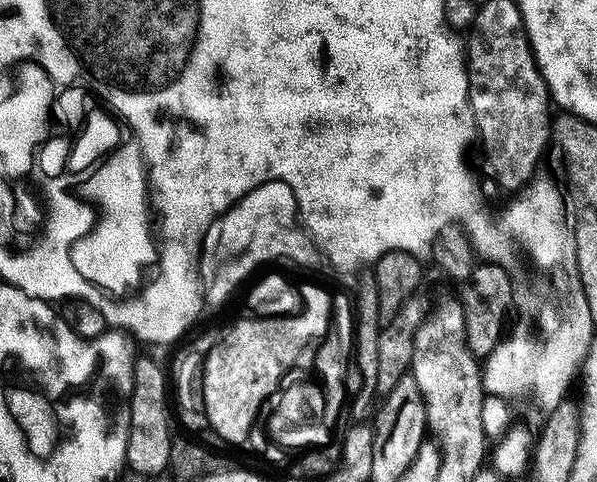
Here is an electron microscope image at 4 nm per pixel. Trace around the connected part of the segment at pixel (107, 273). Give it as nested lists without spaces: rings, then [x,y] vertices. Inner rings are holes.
[[[87,90],[87,106],[79,102],[79,156],[91,158],[91,182],[87,178],[68,175],[69,188],[64,191],[69,196],[80,196],[91,186],[91,200],[81,204],[86,226],[91,229],[89,243],[89,277],[91,283],[103,293],[106,290],[123,290],[123,301],[138,301],[154,286],[161,277],[163,267],[162,245],[165,243],[165,224],[169,219],[168,211],[158,204],[153,194],[153,167],[148,153],[143,151],[143,138],[139,138],[135,126],[122,114],[119,106],[111,103],[111,98],[103,98],[99,90]]]

